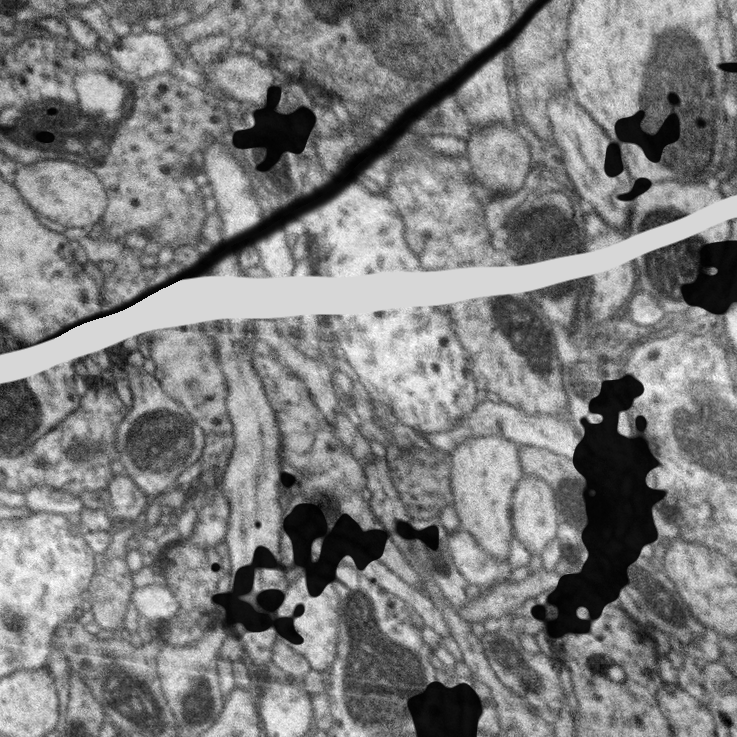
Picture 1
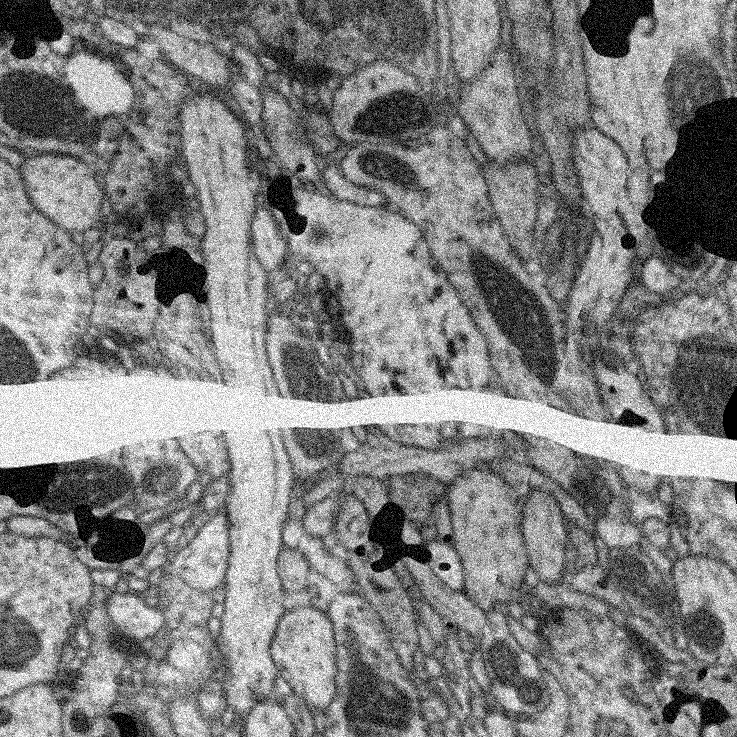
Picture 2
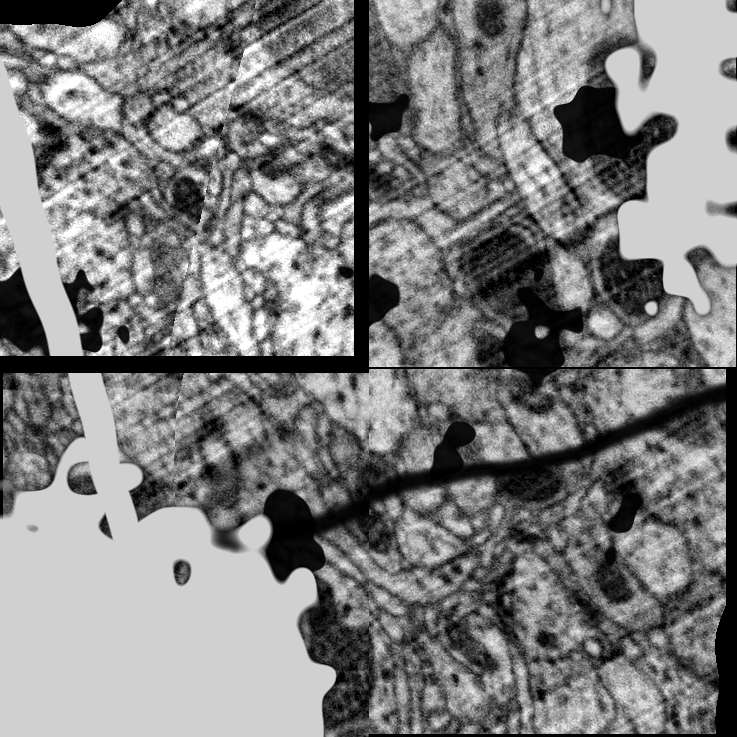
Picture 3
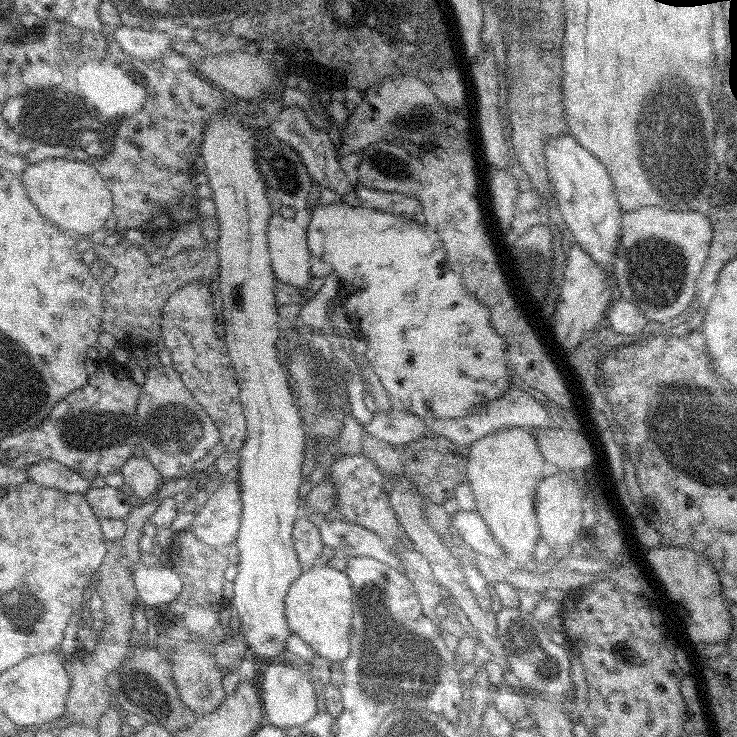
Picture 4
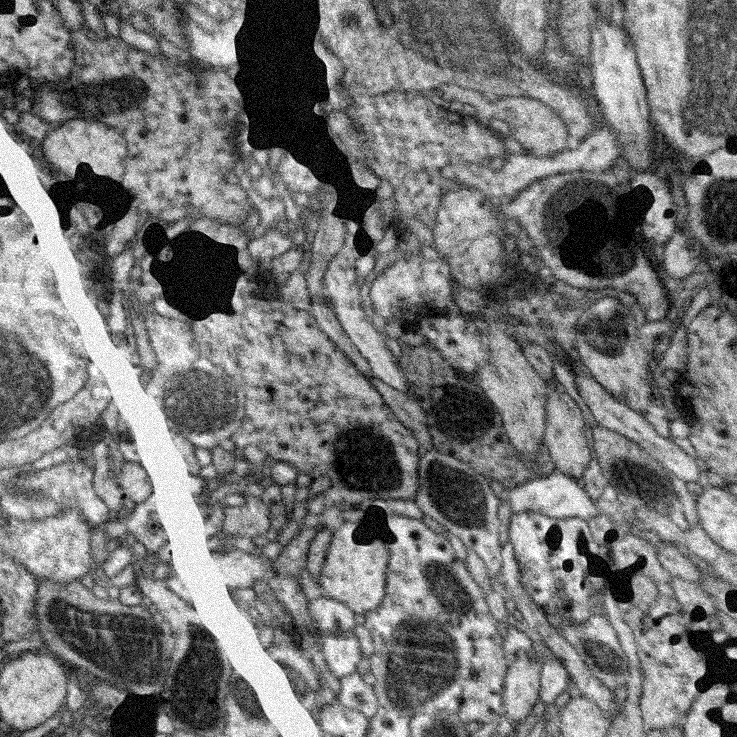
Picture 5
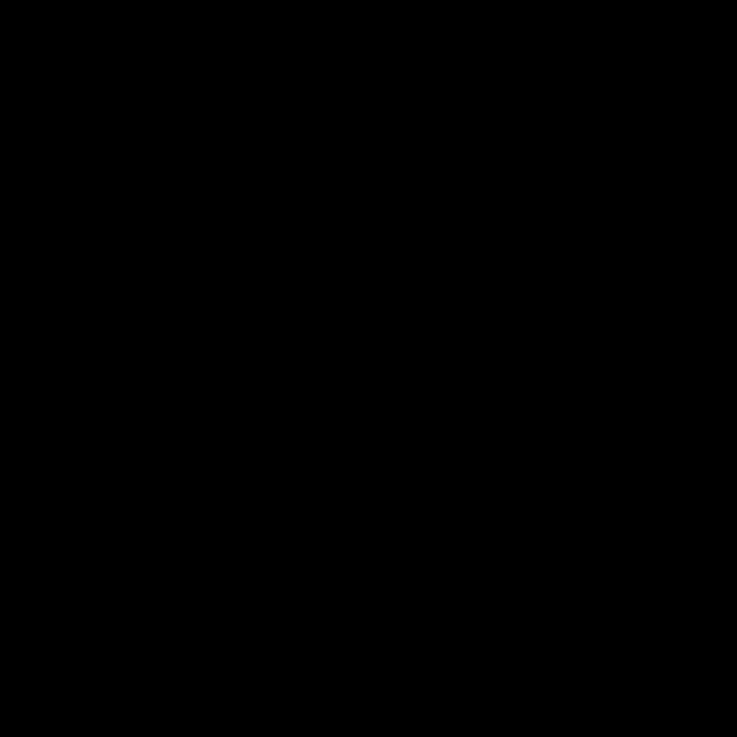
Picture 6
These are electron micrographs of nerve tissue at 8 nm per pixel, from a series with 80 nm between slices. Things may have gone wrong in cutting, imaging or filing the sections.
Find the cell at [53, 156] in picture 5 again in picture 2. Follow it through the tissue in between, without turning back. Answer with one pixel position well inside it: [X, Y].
[63, 188]

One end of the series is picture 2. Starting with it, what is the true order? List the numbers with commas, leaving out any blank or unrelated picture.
2, 4, 1, 3, 5

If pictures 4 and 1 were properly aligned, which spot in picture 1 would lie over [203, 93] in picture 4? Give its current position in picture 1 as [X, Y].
[192, 92]

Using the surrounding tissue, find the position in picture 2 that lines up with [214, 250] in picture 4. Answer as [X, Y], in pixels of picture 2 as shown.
[202, 248]

